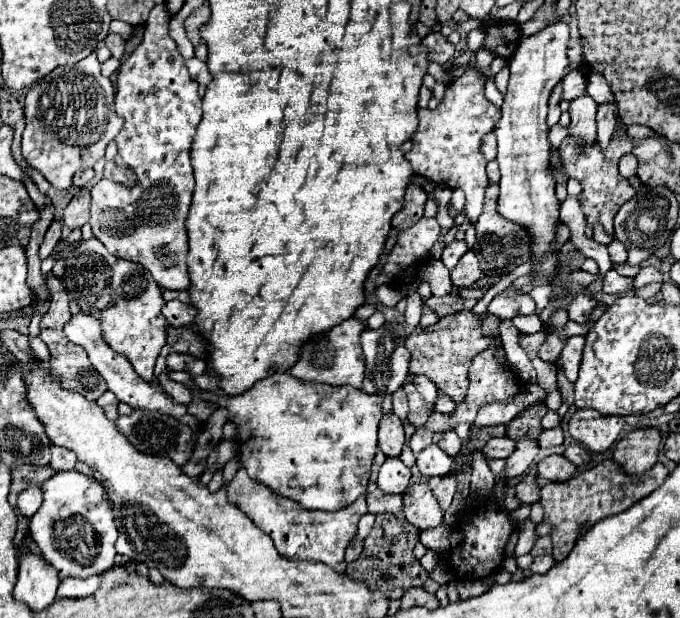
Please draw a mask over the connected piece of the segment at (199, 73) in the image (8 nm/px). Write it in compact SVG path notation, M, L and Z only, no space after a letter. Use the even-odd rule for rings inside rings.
M192 58L186 62L188 70L190 70L190 76L194 82L198 82L200 86L208 86L212 82L212 74L208 72L208 66L206 62L200 62L198 58Z

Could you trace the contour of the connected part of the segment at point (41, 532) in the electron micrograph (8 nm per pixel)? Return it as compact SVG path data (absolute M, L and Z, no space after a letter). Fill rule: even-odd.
M70 470L70 472L56 472L54 476L50 476L42 484L42 490L44 490L44 502L38 508L38 512L30 518L30 534L32 534L34 542L38 544L44 560L50 562L58 570L58 576L60 578L64 578L64 576L88 578L88 576L102 574L104 570L112 568L114 566L114 556L116 556L114 542L118 538L118 528L116 528L116 522L114 522L112 506L108 502L108 496L106 496L104 488L100 486L100 482L96 478L90 478L90 476L84 476L80 472ZM70 516L82 516L86 522L94 524L94 532L100 538L100 556L96 556L94 562L88 564L88 566L80 566L76 560L72 560L68 556L68 552L60 550L56 540L54 540L54 524L60 522L60 520L66 520Z

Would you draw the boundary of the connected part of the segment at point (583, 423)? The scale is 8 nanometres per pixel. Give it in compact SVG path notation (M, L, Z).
M576 410L570 418L570 436L590 452L606 452L624 426L624 418L604 418L596 410Z

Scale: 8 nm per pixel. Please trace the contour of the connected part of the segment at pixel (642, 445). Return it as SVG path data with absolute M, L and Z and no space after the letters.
M638 428L618 440L612 460L630 476L644 474L658 460L662 434L658 428Z

